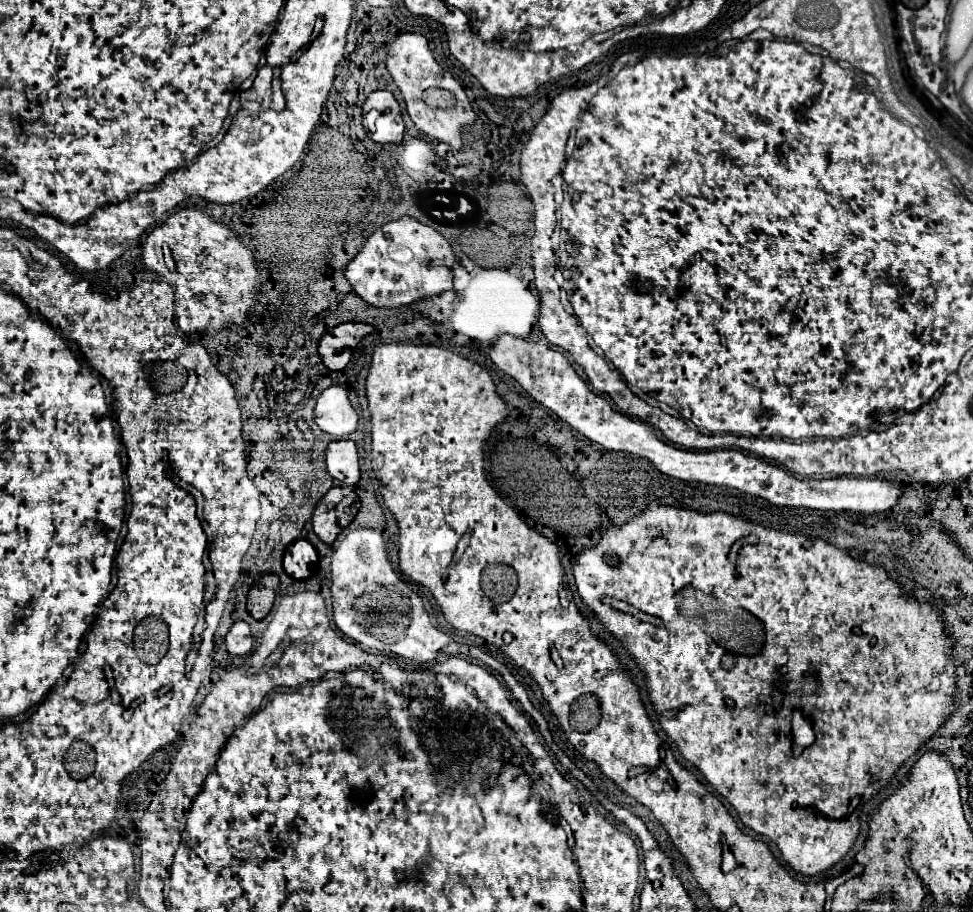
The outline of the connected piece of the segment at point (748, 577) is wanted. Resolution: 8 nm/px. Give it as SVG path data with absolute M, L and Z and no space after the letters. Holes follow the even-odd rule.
M649 503L645 511L635 515L631 521L607 529L601 541L595 547L589 547L581 551L577 557L573 557L571 565L573 565L577 593L581 601L585 603L585 607L601 621L605 631L609 631L615 639L621 641L623 649L633 657L637 667L643 671L645 681L647 681L647 693L659 715L661 729L673 739L681 757L687 759L693 767L697 767L701 775L707 779L707 783L713 785L713 789L729 801L729 805L737 811L745 827L753 829L759 835L769 837L779 847L789 867L799 875L805 875L805 877L819 875L831 869L833 865L837 865L847 855L847 851L855 843L859 829L861 829L861 812L847 815L851 799L863 797L865 801L869 801L873 799L873 793L883 791L895 777L897 769L909 757L913 757L925 741L935 737L939 727L957 711L955 709L955 691L957 691L955 665L951 657L953 643L951 643L949 631L945 631L943 615L931 603L921 605L913 597L903 595L899 583L889 577L885 567L869 565L859 559L853 559L849 553L833 547L827 541L773 531L759 523L743 521L723 511L699 513L693 509L677 509L669 505ZM735 545L739 545L737 555L731 553ZM639 613L647 617L655 617L655 621L637 617ZM781 665L789 667L785 675L787 693L783 701L781 701L781 693L777 693L773 685L779 679L777 669ZM809 669L817 671L817 677L807 679L805 673ZM734 701L745 703L745 707L743 709L734 707ZM799 707L805 711L805 715L811 717L815 733L817 733L817 741L809 749L803 751L801 761L797 761L791 755L791 729L789 729L791 711Z

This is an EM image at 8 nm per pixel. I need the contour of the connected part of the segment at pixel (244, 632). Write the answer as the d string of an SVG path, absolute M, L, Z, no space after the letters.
M235 621L225 637L225 645L227 645L229 655L247 655L253 647L249 625L245 621Z

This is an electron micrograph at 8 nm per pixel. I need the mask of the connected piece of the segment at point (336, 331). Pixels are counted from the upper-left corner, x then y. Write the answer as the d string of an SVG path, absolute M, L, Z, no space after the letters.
M339 323L319 339L319 357L331 371L343 371L359 341L373 331L367 323Z

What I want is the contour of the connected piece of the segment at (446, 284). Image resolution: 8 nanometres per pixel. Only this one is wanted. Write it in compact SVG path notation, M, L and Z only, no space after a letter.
M413 217L379 227L347 263L345 277L353 293L373 307L401 307L413 301L439 295L453 287L451 267L457 263L451 245L435 229L419 223Z

